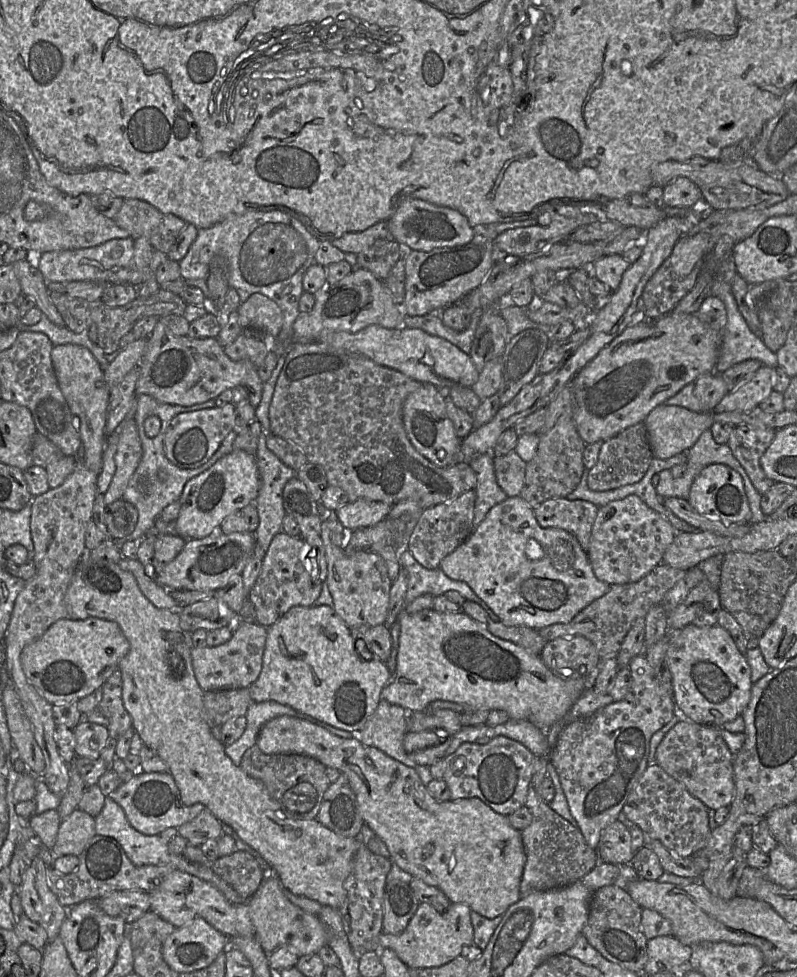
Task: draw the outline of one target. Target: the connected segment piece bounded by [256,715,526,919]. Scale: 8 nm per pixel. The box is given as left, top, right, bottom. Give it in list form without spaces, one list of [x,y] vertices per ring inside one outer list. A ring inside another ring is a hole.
[[[282,715],[269,720],[259,731],[257,746],[265,754],[298,754],[312,757],[321,762],[325,767],[331,767],[344,774],[354,792],[358,808],[363,818],[364,825],[367,825],[387,846],[390,853],[390,859],[395,862],[402,870],[411,874],[415,878],[421,879],[429,886],[441,890],[451,903],[460,903],[467,905],[472,911],[477,912],[483,917],[493,919],[502,917],[507,909],[520,900],[520,882],[526,862],[526,855],[522,843],[521,833],[511,826],[508,816],[496,813],[479,798],[467,798],[460,800],[439,801],[436,800],[422,783],[414,768],[389,757],[378,748],[363,745],[358,737],[342,738],[330,733],[327,729],[313,724],[304,719]]]

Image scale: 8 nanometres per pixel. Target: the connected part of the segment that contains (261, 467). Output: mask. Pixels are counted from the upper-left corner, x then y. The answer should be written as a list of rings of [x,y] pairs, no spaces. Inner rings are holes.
[[[262,431],[258,438],[258,446],[255,454],[259,479],[260,488],[258,496],[255,499],[254,505],[257,508],[259,516],[259,525],[254,532],[255,546],[259,546],[263,551],[263,558],[265,553],[273,539],[273,537],[282,531],[283,518],[286,512],[283,507],[283,489],[286,483],[293,477],[296,476],[297,471],[285,465],[273,452],[271,452],[266,446],[267,434]]]

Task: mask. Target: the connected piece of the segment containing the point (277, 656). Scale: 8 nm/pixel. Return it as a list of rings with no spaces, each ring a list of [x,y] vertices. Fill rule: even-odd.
[[[295,606],[267,627],[263,665],[257,680],[248,689],[256,703],[274,701],[323,721],[335,728],[357,734],[373,715],[384,687],[392,681],[385,662],[360,658],[351,628],[330,606]]]

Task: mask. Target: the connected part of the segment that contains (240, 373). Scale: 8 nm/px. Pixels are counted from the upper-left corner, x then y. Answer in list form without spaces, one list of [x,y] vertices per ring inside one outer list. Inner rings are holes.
[[[161,320],[147,338],[146,350],[138,367],[136,394],[149,395],[162,403],[192,406],[215,399],[223,391],[236,386],[247,390],[248,401],[254,408],[261,401],[263,382],[252,362],[231,360],[217,338],[174,335]]]

